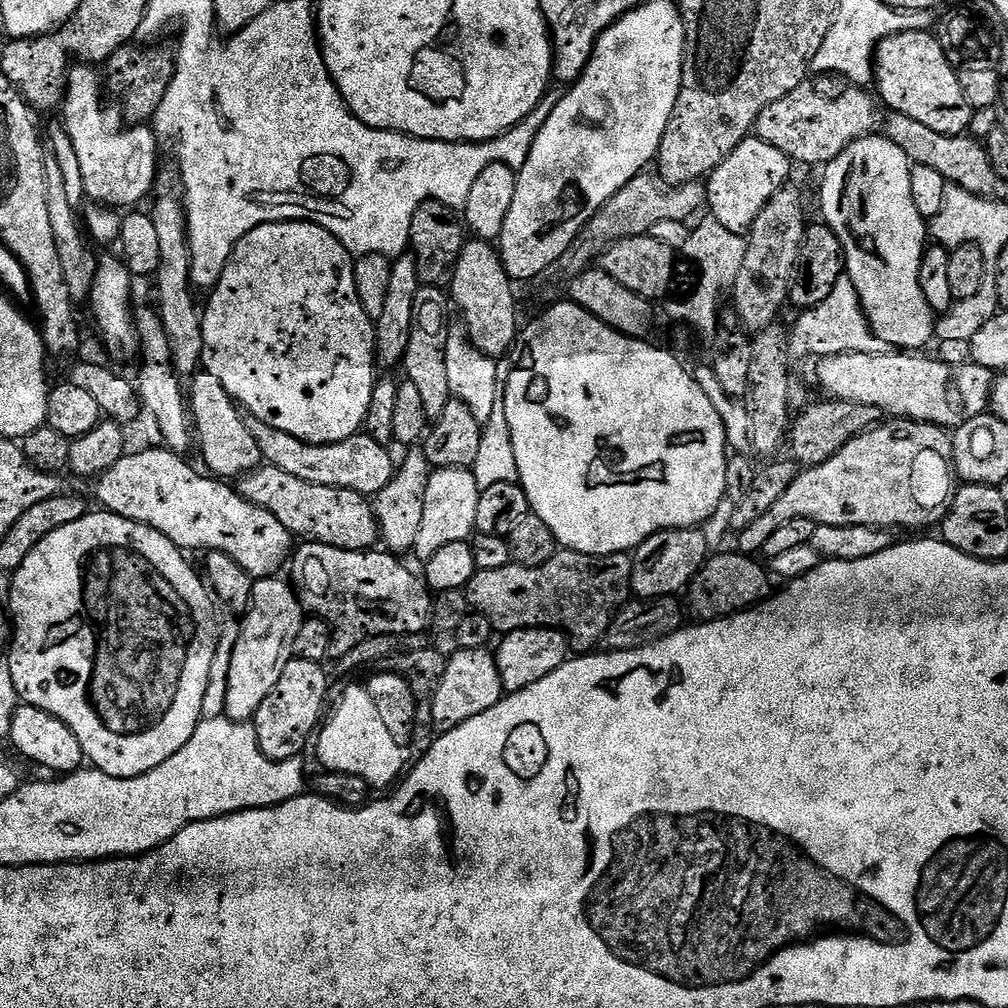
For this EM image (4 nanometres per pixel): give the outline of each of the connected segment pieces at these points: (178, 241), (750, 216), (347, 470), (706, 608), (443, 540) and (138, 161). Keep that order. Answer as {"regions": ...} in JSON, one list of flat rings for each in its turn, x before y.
{"regions":[[[164,192,156,200,156,209,150,212,154,227,158,230,158,247,162,250,162,258,158,270,154,273,156,280,156,296,160,299,158,311,164,319,164,328,172,342,172,360,176,364,176,370,181,377,190,378,201,367,200,355,205,355,204,331,202,330,202,312,196,309,196,300,192,297,194,285,192,282,192,255,188,245,188,214,184,211,184,202,179,195,172,192]],[[749,138,743,140,717,167,706,180,706,208,728,230,747,233,754,218,758,216,765,202,776,191,789,183,788,171,794,168,782,150,770,146,765,140]],[[255,418,248,420,248,429,258,442,261,457,271,467,286,470,286,474,294,474,294,478,302,478,306,482,349,488,372,498,388,485,394,471,391,451,367,434,357,434,337,444,307,444]],[[736,550,723,552,709,555,700,573,692,579,687,596,689,595,688,600,692,603,692,612,696,615,693,617,697,621,718,620,722,616,732,616,735,612,742,612,745,608,761,603,769,595,770,576,765,565,763,568,756,558,741,554]],[[437,468,433,471,430,486,426,486,426,510,422,514,422,530,418,530,418,542,414,549,414,556,420,562,427,562,434,554,438,554,438,550,442,550,442,546,468,540,476,532,480,494,481,490,472,470]],[[92,66,76,67,69,71,66,81,62,105,62,113,64,112,62,127,68,132,70,142,74,142,74,154,78,154,78,166,82,166,84,195,97,205,111,206,116,210,139,205,136,203,146,199,148,191,156,184,156,136,148,129,148,126,123,128,121,113,115,107,112,107,113,109,104,108,105,97,102,95,102,80,101,77,100,80,96,77,97,69]]]}

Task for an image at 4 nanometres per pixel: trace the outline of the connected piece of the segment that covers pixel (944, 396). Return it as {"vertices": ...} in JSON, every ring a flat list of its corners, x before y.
{"vertices":[[886,350,890,352,839,352,833,356,821,356,816,363,816,380,828,391,829,397,838,400,849,400,855,404,884,408,892,418,918,420,921,424,936,424,945,430,955,430,970,418,983,416,989,411,989,396,992,390,994,372,981,364,967,363,963,368,951,368,938,358,932,360,924,354,913,354,908,350]]}

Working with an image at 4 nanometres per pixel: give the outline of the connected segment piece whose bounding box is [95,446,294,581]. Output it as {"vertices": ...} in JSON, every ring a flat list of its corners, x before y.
{"vertices":[[163,446,159,447,145,447,145,452,136,452,133,454,125,454,119,462,117,462,112,469,108,472,103,472,100,477,95,481,96,484,96,500,97,505,103,506,107,511,112,512,116,516,121,516,127,520,133,520,139,524,145,524,150,526,154,530,158,530,166,538,170,538,170,542,174,542,177,548,181,550,189,550,188,548,204,548,205,553,210,552,221,552,226,554,230,558,234,558,234,562,238,562,238,566,242,566,242,570,246,570,246,574,250,574,253,581,267,580,269,578,275,577,276,572,280,567,287,565,289,563,290,557,294,552,294,537,290,530,286,530,286,526,282,526,282,522,278,522,278,518,274,518,274,514,270,514,270,510,266,510,262,506,257,504,251,504,245,496,241,496,239,491,235,487,232,488,231,483,221,482,219,479,213,478,211,475,205,474,203,471,195,472,190,465,186,464,183,460,184,458,177,453,168,451,167,448]]}

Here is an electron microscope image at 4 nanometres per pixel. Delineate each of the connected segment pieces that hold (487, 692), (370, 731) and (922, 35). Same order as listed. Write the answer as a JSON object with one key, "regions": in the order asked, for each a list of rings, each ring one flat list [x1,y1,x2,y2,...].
{"regions":[[[460,648,447,657,441,685,432,696,432,724,443,734,462,726,470,718,490,710,505,695,504,683,496,665,495,655,488,648]],[[351,685,344,688,344,696,330,722,328,721,321,727,316,738,316,754,319,762,329,771,337,775,347,775,361,777,367,781,369,787,373,789,384,788,390,785,394,779,399,779,404,768,400,760,404,757,399,751,391,732,388,731,382,717,377,709,372,708,368,697,363,696,362,692,356,692]],[[931,31,899,32,887,36,876,48,874,88,885,109,906,114,930,130,947,136,963,136,968,132,974,109,964,103,957,69,948,61,949,53]]]}

